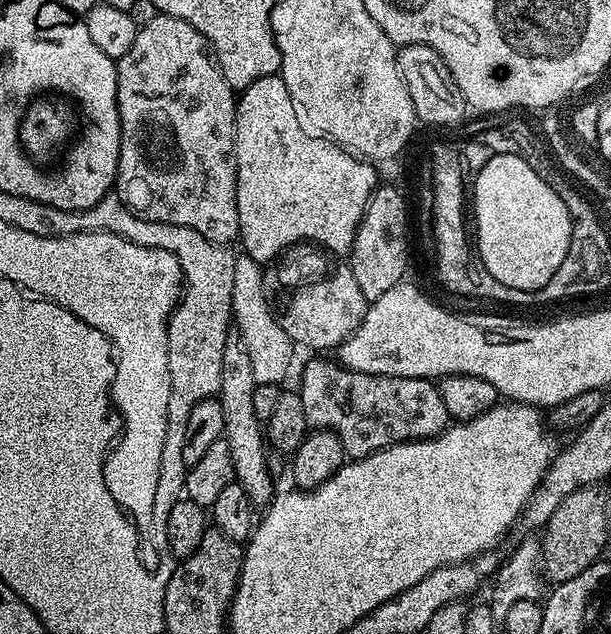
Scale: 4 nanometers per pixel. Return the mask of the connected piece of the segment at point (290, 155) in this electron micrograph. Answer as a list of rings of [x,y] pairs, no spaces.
[[[281,75],[265,76],[252,82],[252,86],[241,89],[234,114],[234,161],[238,167],[236,202],[243,253],[261,266],[277,261],[287,249],[299,242],[310,242],[306,240],[315,240],[318,243],[315,245],[330,254],[349,253],[366,203],[379,183],[374,173],[375,165],[337,144],[308,135],[300,122],[296,122],[296,110],[292,110],[292,98]]]

